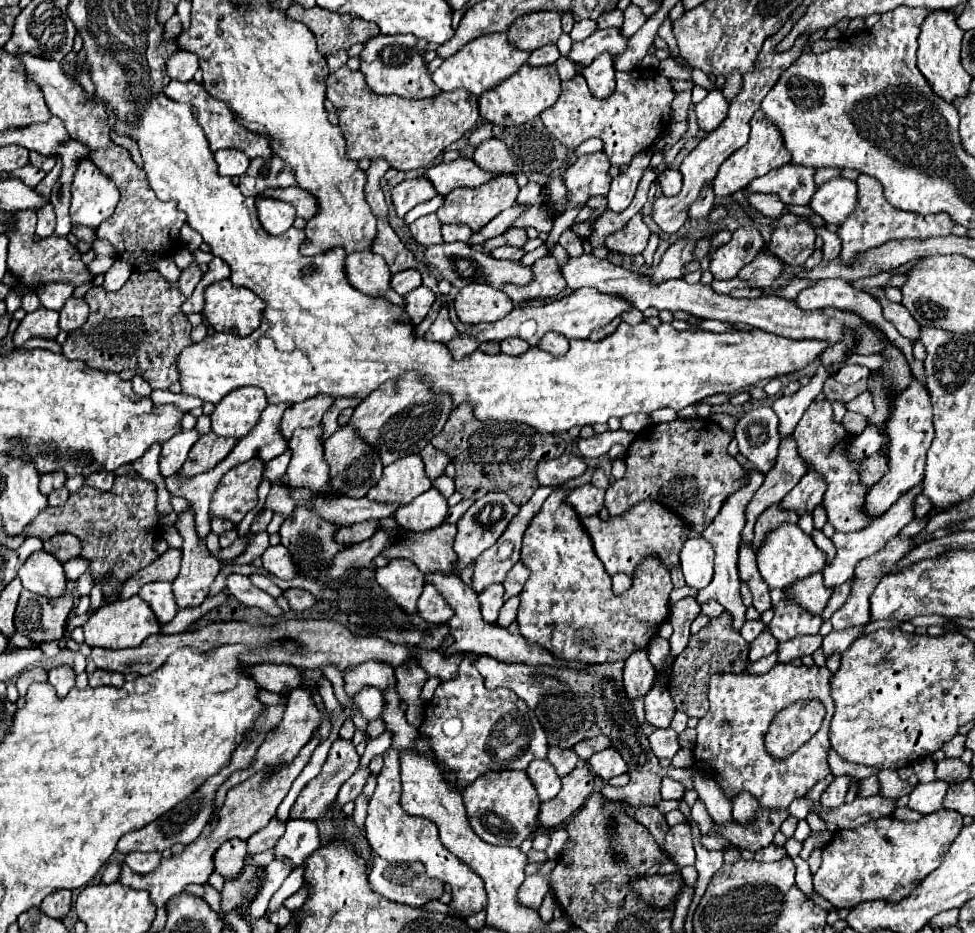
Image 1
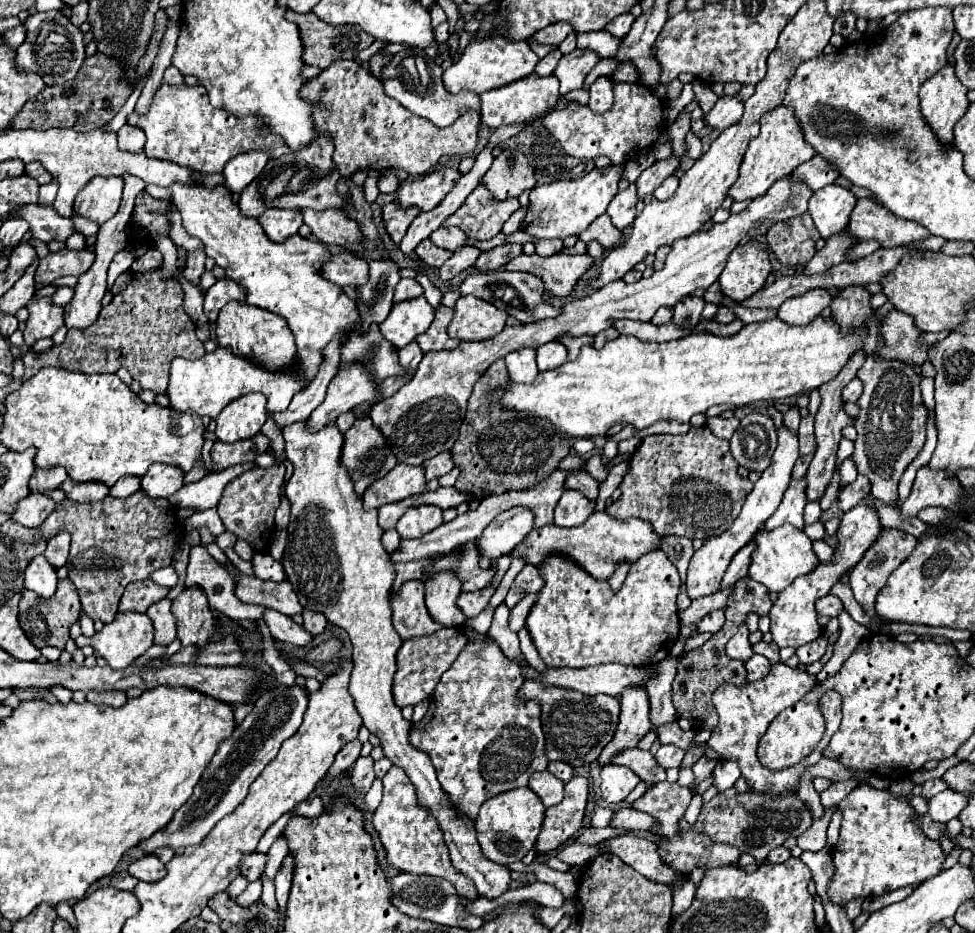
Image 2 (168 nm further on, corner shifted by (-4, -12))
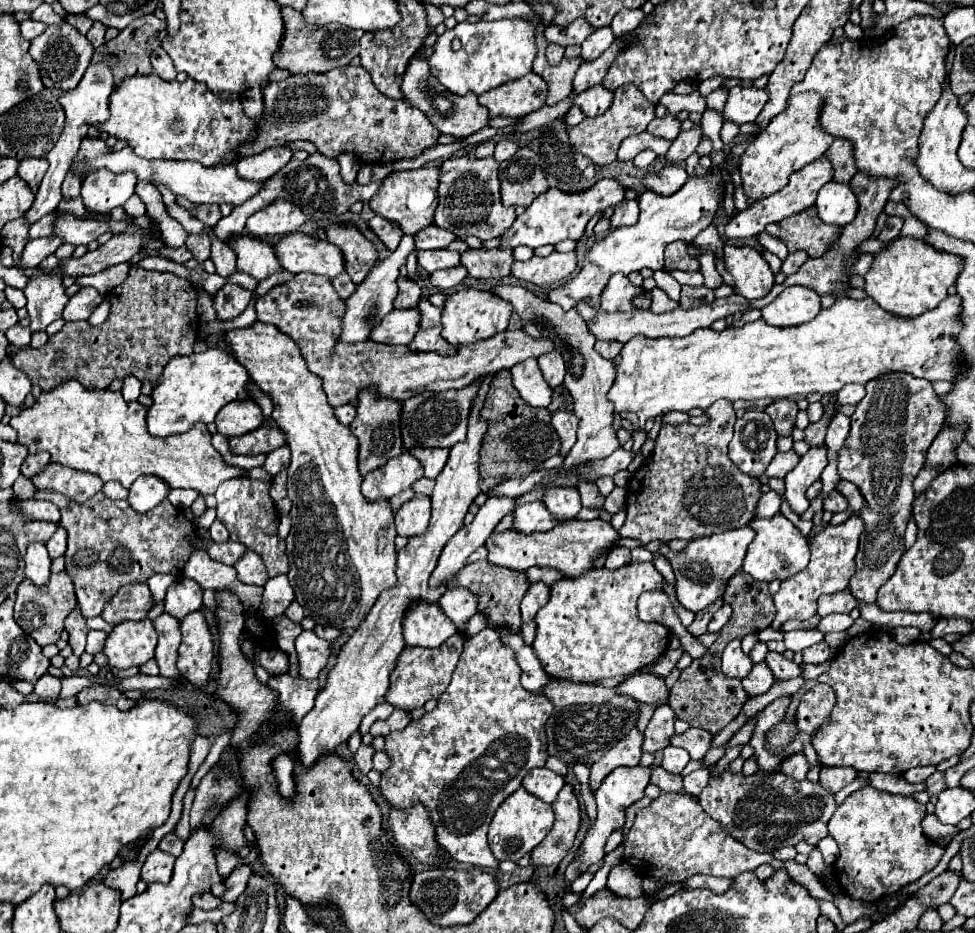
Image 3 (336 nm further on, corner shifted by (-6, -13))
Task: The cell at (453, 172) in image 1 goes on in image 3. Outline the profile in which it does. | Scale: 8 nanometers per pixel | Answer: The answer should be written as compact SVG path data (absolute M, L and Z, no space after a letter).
M421 167L415 171L397 171L391 173L383 179L381 189L377 191L377 195L369 201L371 209L379 215L383 215L385 219L397 223L403 233L407 235L415 235L417 231L421 231L423 227L433 223L433 213L437 209L437 187L439 187L439 177L441 171L439 167Z

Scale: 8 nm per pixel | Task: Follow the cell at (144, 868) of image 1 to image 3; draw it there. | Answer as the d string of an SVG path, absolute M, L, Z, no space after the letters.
M155 849L147 857L147 861L145 861L143 869L141 869L141 879L147 885L151 885L151 883L169 883L171 873L173 873L173 861L175 861L175 857Z

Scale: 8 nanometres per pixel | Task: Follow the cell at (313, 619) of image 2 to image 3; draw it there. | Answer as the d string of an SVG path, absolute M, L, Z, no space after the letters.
M315 625L315 629L313 629L321 639L325 639L325 641L333 641L333 639L337 639L337 635L339 635L339 629L337 627L331 627L331 625Z

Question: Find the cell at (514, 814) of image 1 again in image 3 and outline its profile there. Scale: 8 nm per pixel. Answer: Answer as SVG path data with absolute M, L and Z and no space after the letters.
M519 787L513 795L509 795L495 811L491 823L489 823L489 847L497 861L519 861L523 855L531 853L533 847L537 847L547 831L553 825L553 809L547 803L541 803L535 795L527 793L523 787Z

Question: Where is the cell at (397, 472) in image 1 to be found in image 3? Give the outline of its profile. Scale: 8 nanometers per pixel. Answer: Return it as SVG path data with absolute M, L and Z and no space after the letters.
M401 453L397 459L385 463L377 471L371 471L361 485L367 501L377 501L381 497L391 499L401 491L409 489L417 479L423 477L421 463L411 453Z

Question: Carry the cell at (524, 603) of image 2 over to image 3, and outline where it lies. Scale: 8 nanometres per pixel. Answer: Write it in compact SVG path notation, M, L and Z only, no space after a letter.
M535 583L529 587L527 595L521 601L521 621L533 621L535 613L547 603L549 599L549 587L545 583Z

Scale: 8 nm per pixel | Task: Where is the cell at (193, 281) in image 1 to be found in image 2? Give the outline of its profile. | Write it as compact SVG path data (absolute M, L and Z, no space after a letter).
M195 250L195 252L187 254L187 268L183 270L183 274L195 286L199 284L199 278L201 278L201 274L205 270L205 258L207 256L203 254L203 250Z

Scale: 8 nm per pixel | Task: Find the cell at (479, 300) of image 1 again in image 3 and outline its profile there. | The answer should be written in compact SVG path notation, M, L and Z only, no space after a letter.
M479 289L455 291L453 295L447 297L447 303L443 307L443 317L441 317L443 331L441 331L441 335L451 345L467 345L467 343L475 343L481 339L489 339L495 333L507 329L511 311L513 311L513 307L509 303L505 303L501 297L497 297L489 291L479 291Z

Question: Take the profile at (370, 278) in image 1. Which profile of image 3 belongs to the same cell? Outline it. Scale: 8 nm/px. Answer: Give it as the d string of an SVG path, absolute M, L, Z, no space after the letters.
M289 233L275 243L281 265L291 273L315 273L335 279L345 273L345 257L339 247L329 241L319 241L305 233Z

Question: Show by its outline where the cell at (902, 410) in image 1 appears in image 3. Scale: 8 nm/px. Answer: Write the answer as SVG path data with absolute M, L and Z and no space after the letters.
M851 515L845 523L841 525L825 525L809 543L811 547L811 563L805 571L781 581L781 589L773 595L775 601L775 619L771 627L779 631L785 621L789 619L799 619L805 621L817 613L817 599L823 593L839 593L845 591L849 585L849 579L855 573L855 555L857 555L857 543L859 537L865 529L865 523L857 517Z

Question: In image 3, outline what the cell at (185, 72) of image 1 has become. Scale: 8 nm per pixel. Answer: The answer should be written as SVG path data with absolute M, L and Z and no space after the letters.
M157 47L157 51L153 51L151 65L153 65L153 73L159 75L161 79L175 81L175 77L177 77L175 65L173 65L173 61L169 59L169 55L167 55L167 51L163 47Z

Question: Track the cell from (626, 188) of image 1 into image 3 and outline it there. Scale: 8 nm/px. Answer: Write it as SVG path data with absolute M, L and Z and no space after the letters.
M623 199L623 201L615 207L615 211L613 211L611 227L617 229L617 227L623 227L623 225L635 225L635 223L637 223L637 217L639 217L637 201L635 201L635 199Z

